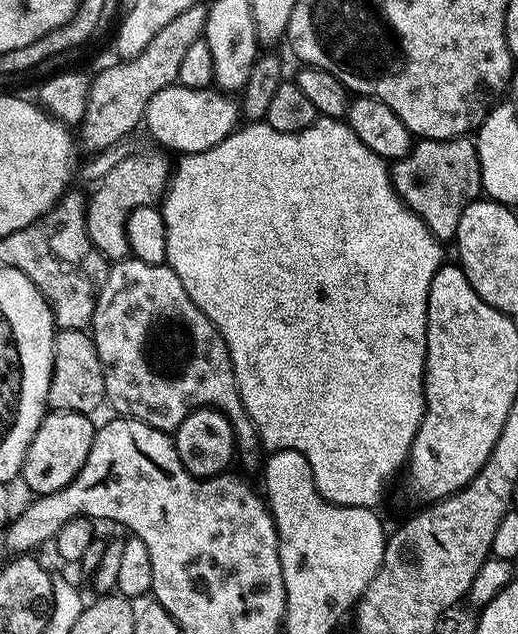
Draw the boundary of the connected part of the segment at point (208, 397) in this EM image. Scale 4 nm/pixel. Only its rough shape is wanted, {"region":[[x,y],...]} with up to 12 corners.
{"region":[[120,259],[89,334],[116,416],[211,407],[259,434],[221,333],[166,263]]}

